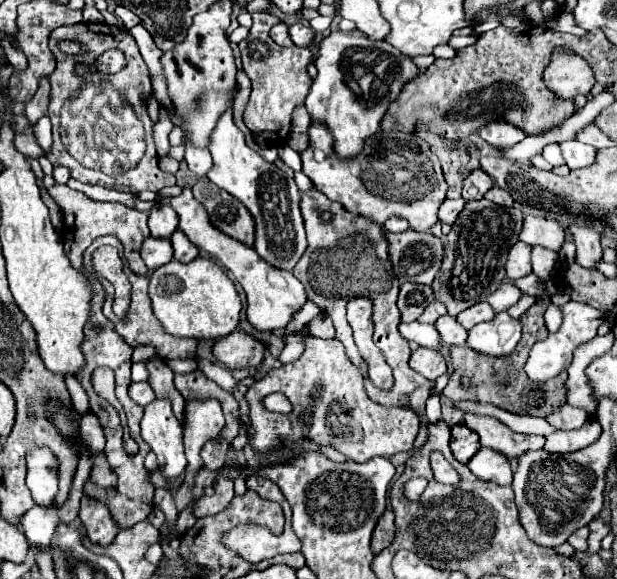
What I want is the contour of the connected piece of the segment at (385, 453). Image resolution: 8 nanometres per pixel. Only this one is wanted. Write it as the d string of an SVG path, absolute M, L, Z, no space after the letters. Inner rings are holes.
M307 337L303 341L305 351L303 355L293 361L293 363L285 363L275 371L269 371L263 379L255 381L249 391L245 393L249 407L251 407L251 423L253 423L253 447L257 451L267 451L273 449L275 445L279 445L283 439L311 439L317 445L331 445L337 451L341 451L347 459L357 461L357 463L365 463L373 457L393 457L401 451L411 451L415 437L419 433L419 417L413 411L405 411L403 407L383 407L379 403L373 403L367 393L365 393L365 385L363 385L363 373L361 369L357 369L349 357L345 355L345 347L341 345L341 341L337 339L319 339L319 337ZM281 391L285 393L285 397L293 403L293 411L291 415L279 415L279 413L269 413L261 407L261 399L269 393Z

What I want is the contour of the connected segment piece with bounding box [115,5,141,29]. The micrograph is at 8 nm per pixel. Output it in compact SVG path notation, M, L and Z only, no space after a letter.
M121 5L115 7L115 15L117 15L117 19L121 19L121 23L123 23L125 29L131 29L131 27L135 27L135 25L141 21L135 13L131 13L129 9L125 9L125 7L121 7Z

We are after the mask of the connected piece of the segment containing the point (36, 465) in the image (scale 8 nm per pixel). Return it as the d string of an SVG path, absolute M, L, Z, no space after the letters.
M33 449L27 455L27 487L33 493L33 499L41 507L51 507L57 493L57 475L53 473L57 461L53 453L43 449Z

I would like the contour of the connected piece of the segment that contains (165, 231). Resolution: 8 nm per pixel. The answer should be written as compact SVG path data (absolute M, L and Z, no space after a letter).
M169 203L161 207L153 207L149 213L149 229L153 237L165 237L165 239L171 237L177 231L177 223L179 223L179 217Z

